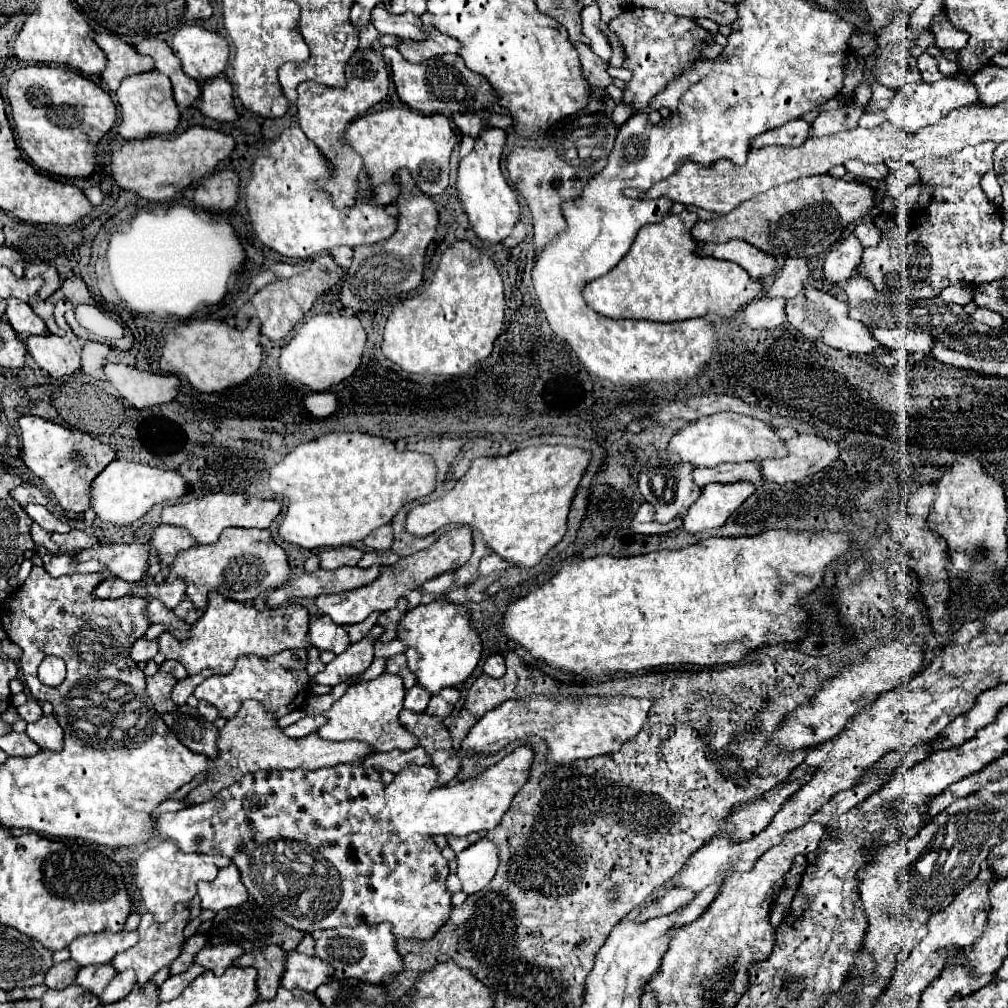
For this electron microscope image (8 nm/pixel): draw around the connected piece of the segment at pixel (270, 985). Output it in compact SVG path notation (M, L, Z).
M270 945L264 949L254 949L250 953L244 953L234 965L254 967L258 971L260 999L272 999L276 995L276 989L280 987L284 963L286 963L284 959L286 959L286 951Z

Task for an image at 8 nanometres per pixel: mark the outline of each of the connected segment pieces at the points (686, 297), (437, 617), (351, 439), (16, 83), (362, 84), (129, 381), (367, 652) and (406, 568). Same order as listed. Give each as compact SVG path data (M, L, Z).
M682 211L680 215L668 215L658 225L646 225L638 231L630 251L626 257L604 277L588 283L584 287L584 299L586 303L598 311L600 315L606 315L610 319L648 319L648 321L682 321L692 317L704 317L708 313L714 313L722 319L732 319L734 313L742 307L746 307L750 301L756 299L756 295L762 291L762 281L754 281L742 267L730 261L718 261L714 257L696 255L696 241L690 235L692 227L698 223L696 213Z
M432 601L408 611L398 625L398 639L408 645L408 667L432 695L444 687L462 685L472 675L482 653L482 641L470 623L470 611L450 601Z
M328 433L310 443L298 445L270 471L270 491L278 497L288 497L288 511L280 535L284 541L314 549L354 545L374 529L392 521L406 503L430 495L436 489L436 463L428 453L398 451L394 441L368 433Z
M20 67L8 81L8 101L22 151L34 165L60 177L90 177L96 167L96 147L116 123L116 105L94 81L64 67Z
M372 45L370 49L356 49L354 55L346 63L346 87L326 87L314 81L306 81L298 85L298 121L306 137L322 151L322 155L332 163L334 177L328 181L326 189L334 199L336 207L354 205L358 193L358 171L362 169L362 157L346 145L344 131L354 117L364 115L370 107L386 99L390 89L390 75L380 53L380 45Z
M108 363L104 371L108 381L136 409L170 403L180 389L180 379L176 375L156 375L120 363Z
M376 625L368 637L364 637L362 641L352 643L344 653L340 653L332 663L326 665L326 669L322 673L316 675L316 683L320 685L338 685L342 681L348 681L356 675L362 675L372 659L374 659L374 641L382 635L384 627Z
M470 527L450 529L440 539L436 539L428 549L422 549L422 551L410 555L410 557L402 557L398 563L394 563L390 567L384 567L382 575L374 583L370 583L366 587L360 587L356 591L348 591L348 593L320 595L316 599L318 613L332 617L338 625L354 625L354 623L364 621L366 615L370 615L372 611L394 609L400 597L408 595L410 591L422 587L426 581L442 575L442 573L456 571L458 567L462 567L470 559L472 547L474 547L474 541L472 541L472 529Z

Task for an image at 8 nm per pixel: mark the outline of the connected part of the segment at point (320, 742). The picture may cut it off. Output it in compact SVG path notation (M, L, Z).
M246 701L242 703L236 717L232 717L222 729L218 737L218 757L212 761L212 769L208 771L210 777L202 785L198 785L186 801L190 803L204 803L212 797L216 797L222 789L234 785L238 779L242 779L246 773L254 773L260 769L320 769L330 767L338 763L360 763L374 751L366 747L366 743L334 743L328 739L322 739L318 733L312 733L302 739L290 739L284 735L284 731L278 727L276 715L270 715L258 701Z

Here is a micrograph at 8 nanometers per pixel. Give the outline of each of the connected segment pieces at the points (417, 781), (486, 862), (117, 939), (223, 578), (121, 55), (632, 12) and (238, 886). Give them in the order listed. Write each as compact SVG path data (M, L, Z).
M530 745L516 747L496 765L490 765L478 777L466 781L454 781L452 785L438 785L438 773L432 766L408 765L386 787L386 809L382 817L390 821L390 827L400 835L426 833L426 835L468 835L494 829L502 815L510 809L514 795L530 779L530 765L534 749Z
M482 837L466 851L458 853L458 879L464 885L464 893L476 893L484 889L498 869L498 847Z
M100 931L94 935L82 935L70 943L70 953L72 959L80 965L106 965L114 959L116 953L126 951L128 947L136 945L138 941L138 931L120 931L120 933L110 933L110 931Z
M230 527L224 529L218 543L214 545L194 545L182 553L178 553L168 581L182 579L186 587L186 597L194 603L196 609L206 607L206 599L210 591L218 591L226 599L238 599L238 593L242 589L270 591L274 587L280 587L290 579L290 565L288 557L282 547L278 547L272 541L272 535L268 529L242 529L242 527Z
M98 33L94 41L108 57L108 65L102 71L102 79L110 91L116 91L122 79L154 69L154 59L140 55L132 45L112 33Z
M630 7L622 11L616 19L608 23L608 27L618 33L626 49L626 61L622 67L634 73L632 81L624 87L624 103L630 103L636 111L644 109L648 101L666 89L666 85L694 67L694 63L704 61L702 49L706 43L712 43L710 33L700 27L696 21L678 17L672 11L650 11L640 7Z
M234 865L220 869L214 881L198 883L198 895L202 899L202 909L210 911L222 911L248 901L248 891L240 879L240 871Z

